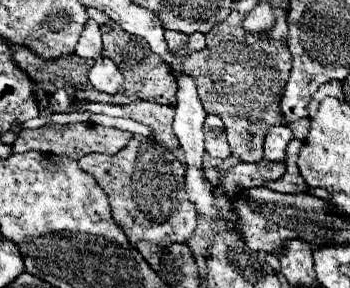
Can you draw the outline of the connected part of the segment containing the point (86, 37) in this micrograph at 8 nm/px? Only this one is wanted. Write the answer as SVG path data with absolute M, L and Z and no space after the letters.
M89 19L83 28L75 47L75 53L79 57L99 57L101 55L101 31L93 19Z

